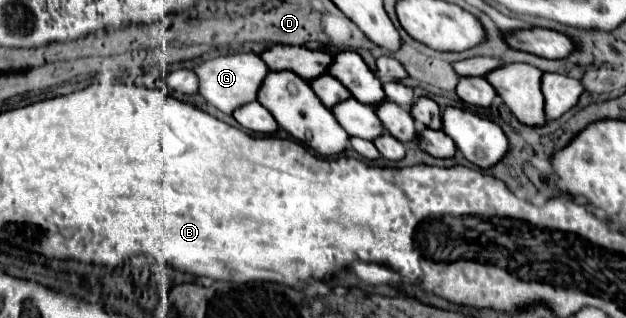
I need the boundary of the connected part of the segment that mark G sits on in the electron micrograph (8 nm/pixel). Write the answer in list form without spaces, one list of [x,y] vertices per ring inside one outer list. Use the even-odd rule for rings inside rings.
[[[240,52],[240,54],[228,54],[218,56],[206,62],[200,62],[194,68],[194,74],[198,78],[198,94],[224,114],[232,114],[238,106],[256,100],[256,92],[268,74],[268,66],[262,62],[258,54],[252,52]]]

